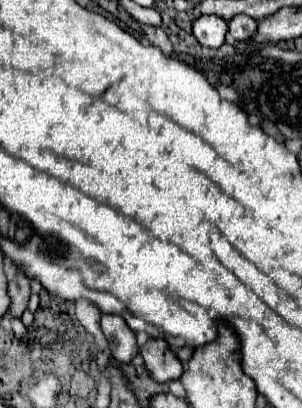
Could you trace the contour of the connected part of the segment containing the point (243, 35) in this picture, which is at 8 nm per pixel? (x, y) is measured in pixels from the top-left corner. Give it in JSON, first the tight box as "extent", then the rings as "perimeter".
{"extent":[228,16,256,42],"perimeter":[[[234,16],[232,22],[228,22],[228,32],[238,40],[238,42],[246,42],[252,38],[252,34],[256,32],[256,22],[250,16]]]}

